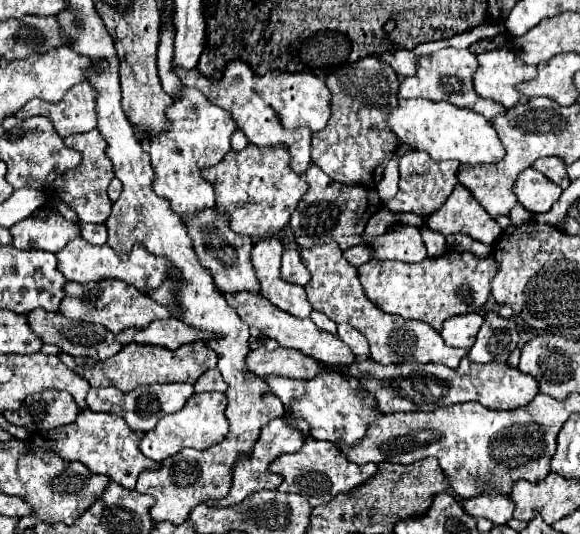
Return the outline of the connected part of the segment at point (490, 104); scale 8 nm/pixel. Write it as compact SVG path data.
M443 48L431 56L419 56L417 58L417 74L407 76L399 80L399 98L427 98L427 100L445 100L459 108L467 108L473 112L483 114L487 120L491 120L497 114L503 114L505 108L493 100L479 98L473 90L473 74L477 70L477 58L469 50L457 50L457 48Z

